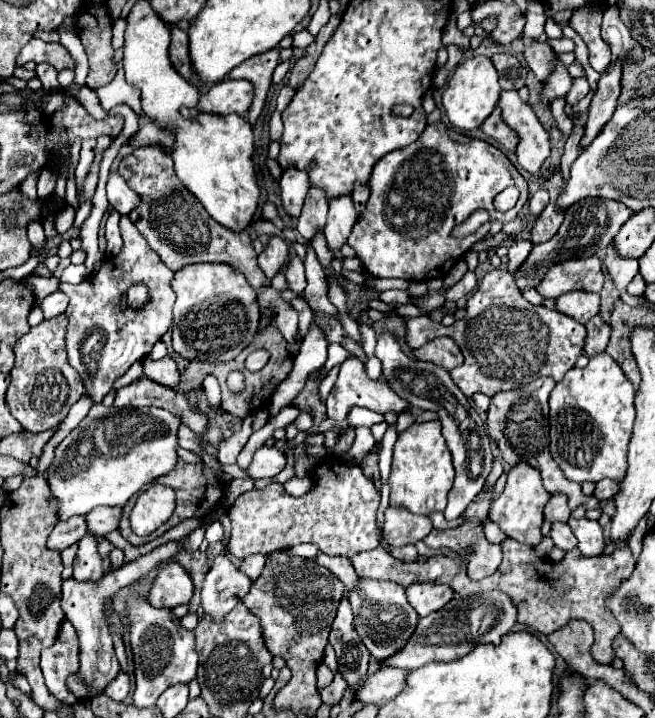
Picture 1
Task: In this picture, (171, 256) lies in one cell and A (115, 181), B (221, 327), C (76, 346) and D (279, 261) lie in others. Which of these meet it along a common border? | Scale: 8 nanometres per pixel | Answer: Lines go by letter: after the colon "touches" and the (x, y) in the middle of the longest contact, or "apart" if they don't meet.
A: touches (131, 190)
B: touches (225, 264)
C: touches (148, 244)
D: touches (261, 268)

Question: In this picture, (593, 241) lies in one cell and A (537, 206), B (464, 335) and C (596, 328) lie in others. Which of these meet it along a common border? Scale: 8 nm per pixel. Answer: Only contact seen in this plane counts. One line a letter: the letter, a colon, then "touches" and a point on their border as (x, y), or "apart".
A: apart
B: touches (515, 283)
C: apart

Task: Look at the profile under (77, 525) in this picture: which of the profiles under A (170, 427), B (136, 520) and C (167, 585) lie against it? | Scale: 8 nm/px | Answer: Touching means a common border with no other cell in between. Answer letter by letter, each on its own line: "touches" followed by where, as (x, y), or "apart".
A: touches (70, 518)
B: apart
C: apart

